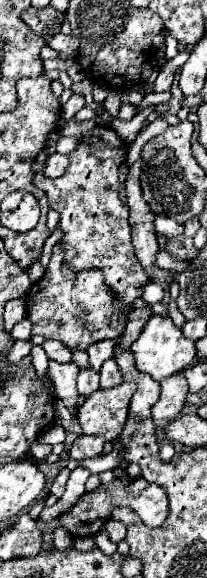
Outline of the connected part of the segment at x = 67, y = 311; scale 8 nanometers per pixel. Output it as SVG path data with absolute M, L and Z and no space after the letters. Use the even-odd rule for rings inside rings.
M59 247L53 249L47 281L37 281L31 291L33 295L27 295L27 319L33 323L31 335L63 341L69 349L87 349L95 341L119 337L125 329L127 317L113 305L113 293L103 283L103 273L97 269L71 271Z

